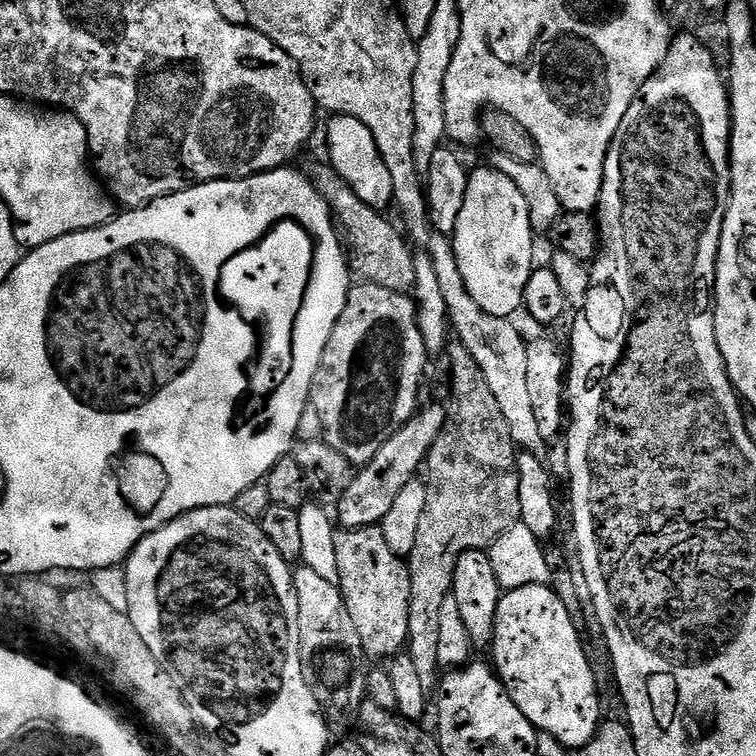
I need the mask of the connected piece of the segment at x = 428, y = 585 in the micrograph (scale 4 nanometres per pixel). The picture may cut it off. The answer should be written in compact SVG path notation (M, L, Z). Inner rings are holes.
M459 342L447 345L446 357L452 367L452 397L446 400L448 413L446 422L428 451L426 461L426 506L418 525L418 535L414 541L414 550L406 557L410 574L410 630L406 654L414 658L414 667L425 690L437 687L438 673L441 671L438 662L438 618L442 611L442 602L452 590L454 570L458 558L467 552L483 552L492 547L492 543L510 526L520 523L520 507L518 506L518 466L516 458L518 449L512 440L510 426L506 426L506 418L502 418L502 410L498 407L498 398L494 398L490 385L474 362L470 350Z

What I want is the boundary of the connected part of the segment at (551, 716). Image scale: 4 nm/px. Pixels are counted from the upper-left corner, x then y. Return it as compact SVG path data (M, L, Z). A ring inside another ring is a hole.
M548 584L513 588L501 595L490 647L492 647L490 660L495 667L496 675L504 683L504 689L510 694L514 706L518 706L522 714L526 714L526 718L536 728L537 733L549 732L569 750L582 749L592 741L602 723L602 715L600 716L602 692L588 661L589 649L582 639L581 629Z

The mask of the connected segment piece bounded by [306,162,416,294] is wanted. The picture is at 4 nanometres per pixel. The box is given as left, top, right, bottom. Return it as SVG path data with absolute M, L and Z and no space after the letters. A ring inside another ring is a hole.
M323 163L310 165L306 168L306 175L332 212L332 222L336 225L336 235L344 246L349 273L357 281L366 284L411 293L416 286L414 254L412 250L408 250L409 241L405 233L397 225L396 229L384 217L387 215L383 211L366 206L366 202L362 202L362 198L358 198L358 194L354 194L348 183L333 170L331 163Z

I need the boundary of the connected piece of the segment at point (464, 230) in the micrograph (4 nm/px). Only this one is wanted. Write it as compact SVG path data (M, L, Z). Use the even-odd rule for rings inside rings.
M491 166L476 169L473 167L469 171L466 202L462 202L462 214L458 214L458 223L450 239L463 282L474 302L478 303L482 310L493 314L494 317L510 318L519 310L524 300L524 308L528 311L529 318L536 324L552 324L555 320L563 318L568 308L566 294L562 294L558 278L554 278L551 267L544 266L530 277L534 264L536 236L531 228L528 204L524 195L506 174Z

